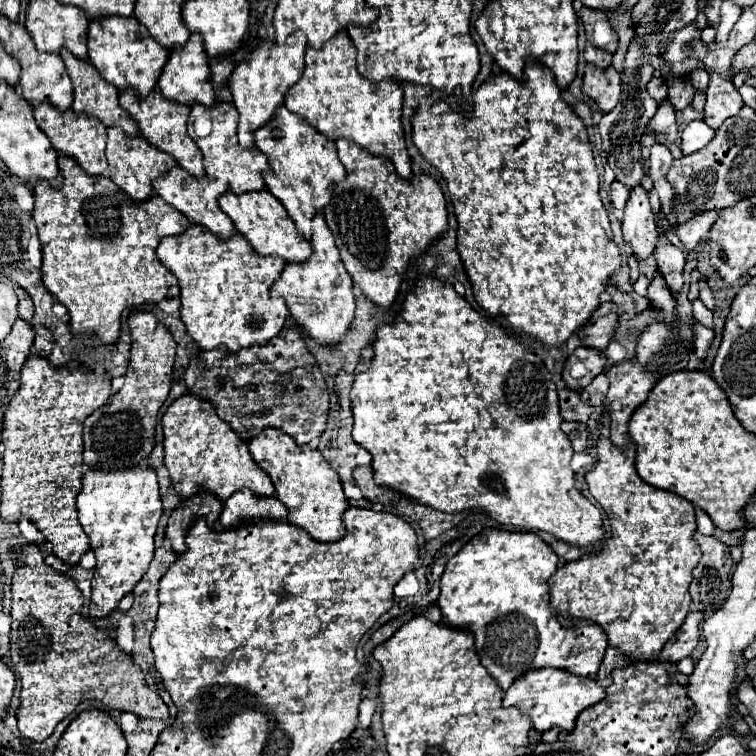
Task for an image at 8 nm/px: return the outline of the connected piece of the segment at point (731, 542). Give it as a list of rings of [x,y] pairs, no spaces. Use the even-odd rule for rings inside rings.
[[[715,530],[715,538],[719,540],[719,542],[723,542],[723,544],[727,544],[727,546],[739,546],[741,544],[741,538],[743,538],[743,530],[733,530],[733,532],[725,532],[725,530]]]

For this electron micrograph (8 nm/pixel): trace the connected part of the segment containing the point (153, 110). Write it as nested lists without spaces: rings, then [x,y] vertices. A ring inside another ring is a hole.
[[[127,88],[125,92],[121,92],[119,96],[121,106],[137,120],[141,134],[159,150],[171,154],[173,158],[177,158],[179,164],[183,164],[183,168],[193,174],[195,178],[205,176],[205,168],[203,168],[203,154],[197,148],[197,144],[191,140],[191,136],[187,134],[187,118],[189,118],[189,106],[187,104],[175,104],[173,100],[167,100],[165,96],[161,96],[159,90],[151,92],[151,96],[137,96],[133,88]]]

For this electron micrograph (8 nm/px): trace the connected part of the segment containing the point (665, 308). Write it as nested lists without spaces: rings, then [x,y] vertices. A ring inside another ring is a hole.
[[[657,274],[657,276],[653,278],[653,282],[649,284],[649,294],[647,294],[647,298],[651,300],[651,304],[653,304],[655,308],[659,308],[659,310],[665,314],[665,318],[671,318],[671,316],[675,314],[675,300],[673,300],[673,296],[671,296],[665,280],[661,278],[661,274]]]

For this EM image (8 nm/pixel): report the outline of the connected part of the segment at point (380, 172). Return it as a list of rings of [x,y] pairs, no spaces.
[[[347,138],[337,140],[337,150],[339,150],[339,158],[347,170],[347,176],[343,182],[333,186],[331,202],[323,208],[323,214],[337,240],[341,260],[345,264],[347,272],[351,274],[353,282],[361,288],[361,292],[367,298],[371,298],[375,304],[387,308],[387,306],[391,306],[391,302],[395,300],[395,296],[399,292],[399,284],[403,280],[403,274],[409,266],[411,256],[417,256],[423,250],[427,250],[427,246],[431,246],[433,240],[437,240],[443,234],[443,230],[447,228],[445,196],[443,196],[439,182],[433,176],[421,172],[421,174],[413,174],[411,180],[405,180],[397,174],[393,162],[389,158],[375,156]]]

